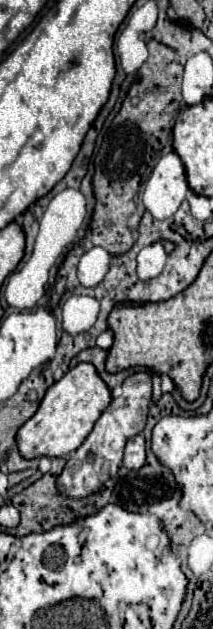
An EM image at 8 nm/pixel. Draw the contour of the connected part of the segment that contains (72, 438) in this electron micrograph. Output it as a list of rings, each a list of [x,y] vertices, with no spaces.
[[[78,363],[60,381],[54,381],[54,385],[46,391],[44,399],[40,401],[38,411],[18,429],[18,435],[16,435],[18,451],[26,459],[68,457],[84,443],[84,439],[92,431],[96,419],[108,407],[110,399],[112,399],[110,389],[98,377],[94,365]]]

